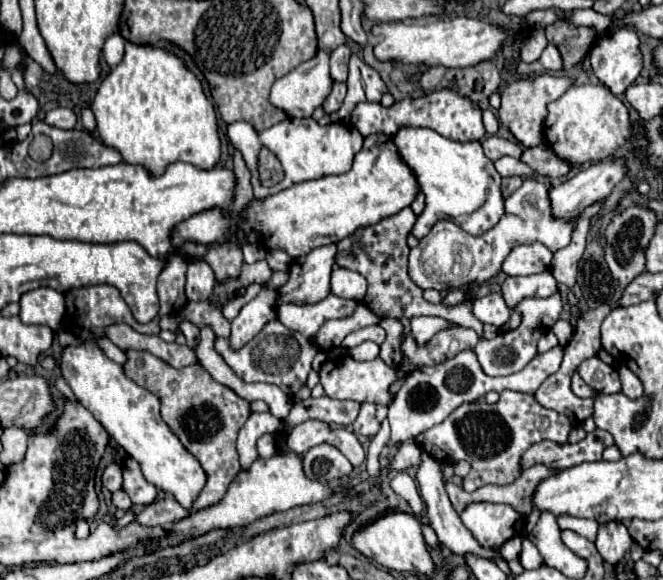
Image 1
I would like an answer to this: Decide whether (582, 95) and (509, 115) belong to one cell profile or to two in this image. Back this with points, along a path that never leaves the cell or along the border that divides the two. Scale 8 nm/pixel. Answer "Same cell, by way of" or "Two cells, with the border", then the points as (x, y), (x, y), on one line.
Two cells, with the border (544, 142), (544, 122), (546, 121), (546, 116), (548, 116), (548, 104), (560, 98), (560, 96), (562, 96), (564, 92), (567, 92), (574, 85)

